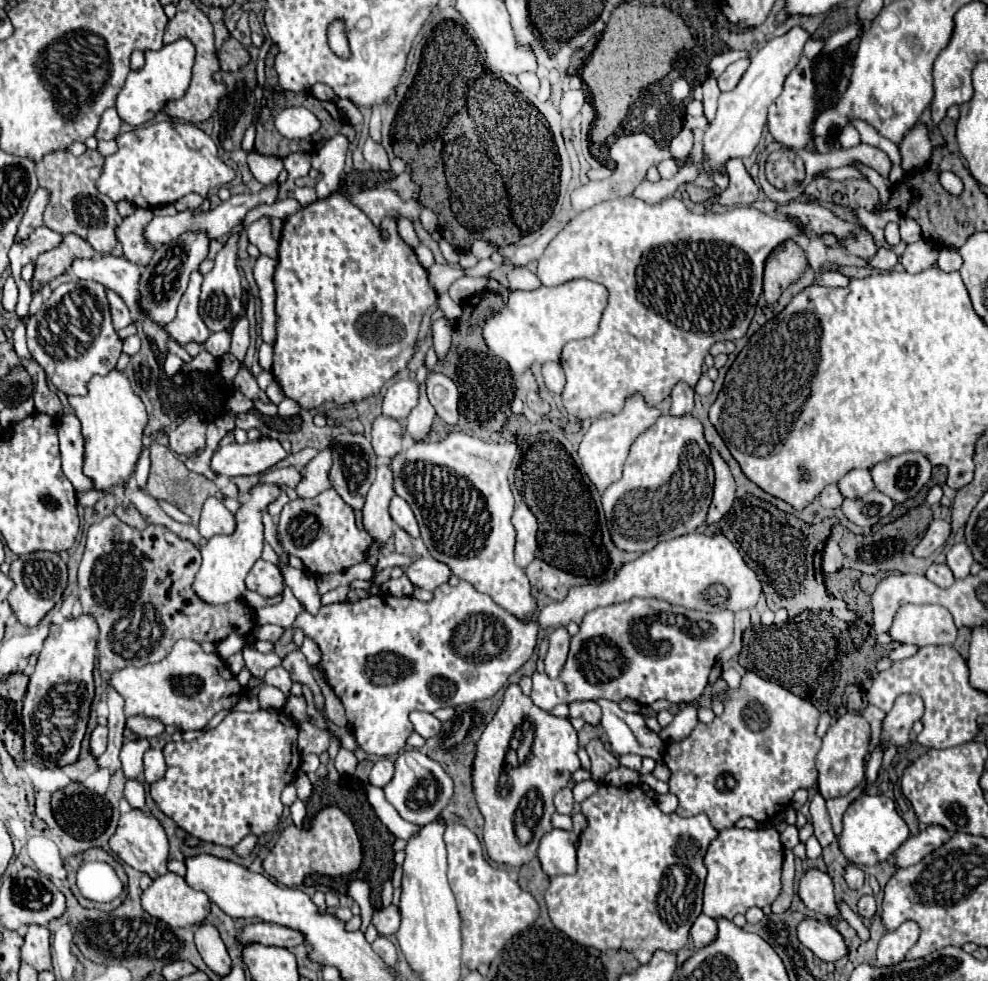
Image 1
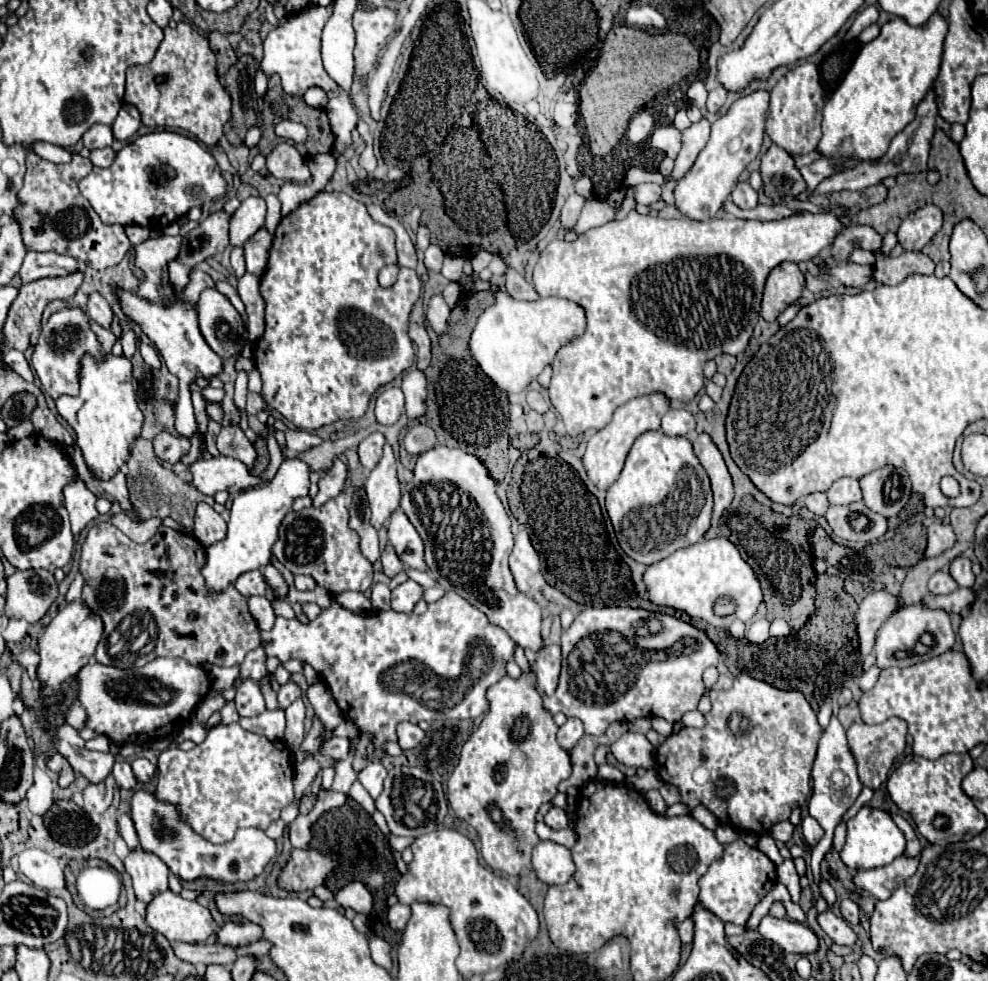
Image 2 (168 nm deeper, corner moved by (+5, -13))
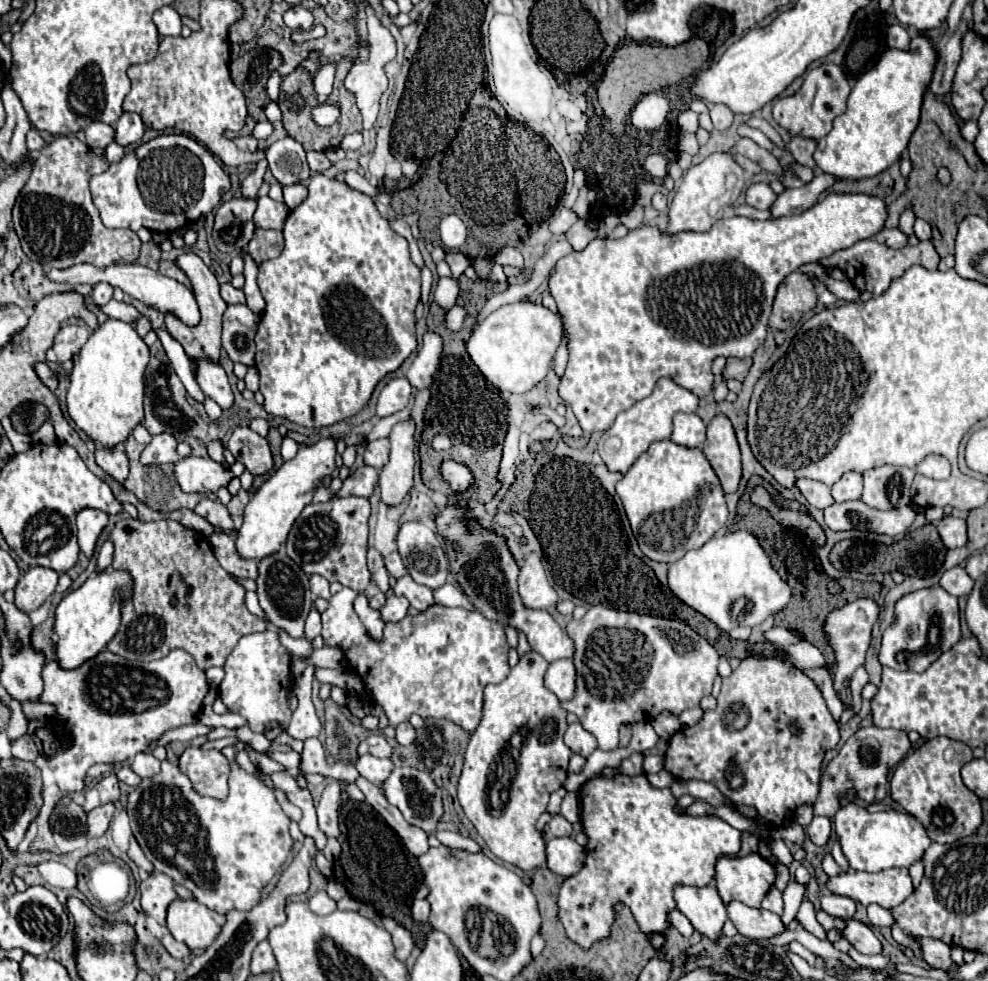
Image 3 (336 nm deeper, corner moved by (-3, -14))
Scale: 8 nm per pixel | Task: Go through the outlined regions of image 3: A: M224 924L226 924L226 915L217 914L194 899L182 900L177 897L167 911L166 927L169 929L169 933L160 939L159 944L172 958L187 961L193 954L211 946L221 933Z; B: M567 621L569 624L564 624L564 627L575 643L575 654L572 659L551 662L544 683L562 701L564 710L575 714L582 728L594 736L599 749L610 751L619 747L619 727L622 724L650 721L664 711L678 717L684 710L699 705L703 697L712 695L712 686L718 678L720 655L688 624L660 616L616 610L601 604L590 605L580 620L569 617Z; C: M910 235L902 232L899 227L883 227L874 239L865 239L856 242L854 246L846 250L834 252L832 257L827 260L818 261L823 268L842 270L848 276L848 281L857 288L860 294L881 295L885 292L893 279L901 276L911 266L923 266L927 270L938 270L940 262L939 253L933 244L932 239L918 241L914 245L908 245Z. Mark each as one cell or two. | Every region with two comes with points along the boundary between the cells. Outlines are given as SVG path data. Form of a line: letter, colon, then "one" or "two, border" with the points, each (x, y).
A: two, border (169, 933), (178, 941), (181, 941), (193, 953)
B: two, border (572, 659), (571, 661), (575, 668), (574, 696), (571, 699), (562, 701)
C: two, border (874, 239), (893, 248), (907, 245)

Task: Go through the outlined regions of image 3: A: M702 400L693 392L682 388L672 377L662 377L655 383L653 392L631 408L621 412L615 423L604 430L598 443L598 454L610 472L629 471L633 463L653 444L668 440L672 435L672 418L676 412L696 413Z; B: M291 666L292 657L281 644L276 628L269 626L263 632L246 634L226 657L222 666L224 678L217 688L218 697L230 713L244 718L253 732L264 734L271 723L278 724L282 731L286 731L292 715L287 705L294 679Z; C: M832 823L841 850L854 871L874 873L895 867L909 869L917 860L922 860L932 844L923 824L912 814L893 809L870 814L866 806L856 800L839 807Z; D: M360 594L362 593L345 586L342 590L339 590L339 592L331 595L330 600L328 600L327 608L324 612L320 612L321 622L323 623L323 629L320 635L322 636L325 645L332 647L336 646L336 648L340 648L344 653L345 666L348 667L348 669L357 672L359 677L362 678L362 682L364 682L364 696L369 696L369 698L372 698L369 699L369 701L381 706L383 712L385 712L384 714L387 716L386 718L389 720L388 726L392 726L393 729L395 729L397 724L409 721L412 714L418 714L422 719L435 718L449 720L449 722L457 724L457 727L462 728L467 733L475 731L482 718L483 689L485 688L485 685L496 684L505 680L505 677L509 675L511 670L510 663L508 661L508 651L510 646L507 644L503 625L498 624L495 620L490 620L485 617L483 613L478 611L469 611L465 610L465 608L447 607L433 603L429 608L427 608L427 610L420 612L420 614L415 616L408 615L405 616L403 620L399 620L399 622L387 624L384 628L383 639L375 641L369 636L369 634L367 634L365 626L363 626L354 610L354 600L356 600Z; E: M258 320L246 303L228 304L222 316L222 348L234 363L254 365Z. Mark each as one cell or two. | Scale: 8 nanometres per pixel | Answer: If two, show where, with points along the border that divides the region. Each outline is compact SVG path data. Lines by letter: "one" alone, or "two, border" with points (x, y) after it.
A: one
B: one
C: one
D: one
E: one

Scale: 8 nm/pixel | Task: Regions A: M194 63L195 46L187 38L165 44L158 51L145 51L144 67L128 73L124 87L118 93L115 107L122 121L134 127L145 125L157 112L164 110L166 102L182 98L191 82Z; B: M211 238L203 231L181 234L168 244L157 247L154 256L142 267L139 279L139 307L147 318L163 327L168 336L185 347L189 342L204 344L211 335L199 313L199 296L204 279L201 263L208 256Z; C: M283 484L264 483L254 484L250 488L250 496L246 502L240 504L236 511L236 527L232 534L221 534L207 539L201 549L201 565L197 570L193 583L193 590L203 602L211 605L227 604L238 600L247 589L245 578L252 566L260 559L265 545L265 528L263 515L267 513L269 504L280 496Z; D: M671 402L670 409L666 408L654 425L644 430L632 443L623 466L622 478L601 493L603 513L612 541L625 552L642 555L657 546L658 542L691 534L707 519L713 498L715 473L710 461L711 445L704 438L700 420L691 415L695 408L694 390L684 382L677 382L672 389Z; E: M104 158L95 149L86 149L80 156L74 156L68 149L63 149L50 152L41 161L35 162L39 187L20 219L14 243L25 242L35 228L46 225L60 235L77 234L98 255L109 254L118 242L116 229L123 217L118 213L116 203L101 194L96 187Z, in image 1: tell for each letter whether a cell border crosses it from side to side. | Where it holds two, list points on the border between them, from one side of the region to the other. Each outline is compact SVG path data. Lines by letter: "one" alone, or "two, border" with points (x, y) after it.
A: one
B: two, border (199, 270), (196, 270), (188, 278), (188, 283), (177, 303), (175, 316), (163, 327)
C: one
D: two, border (664, 411), (669, 415), (690, 414)
E: two, border (38, 187), (41, 187), (48, 195), (42, 215), (43, 224)

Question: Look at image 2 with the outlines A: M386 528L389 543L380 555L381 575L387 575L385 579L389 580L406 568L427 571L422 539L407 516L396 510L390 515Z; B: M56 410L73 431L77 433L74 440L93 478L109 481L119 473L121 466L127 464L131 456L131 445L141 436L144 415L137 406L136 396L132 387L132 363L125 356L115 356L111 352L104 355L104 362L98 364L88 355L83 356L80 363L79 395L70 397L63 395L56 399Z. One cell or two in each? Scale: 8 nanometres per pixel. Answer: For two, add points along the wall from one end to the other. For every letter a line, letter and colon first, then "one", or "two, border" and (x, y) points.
A: two, border (389, 541), (398, 558), (406, 567)
B: one

